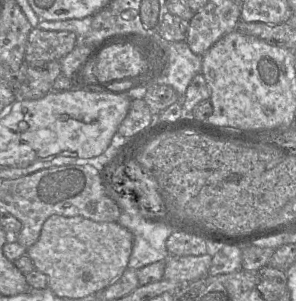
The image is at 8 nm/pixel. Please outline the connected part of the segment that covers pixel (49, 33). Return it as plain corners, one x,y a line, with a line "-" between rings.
32,28
26,43
25,62
60,61
77,44
78,36
72,31

